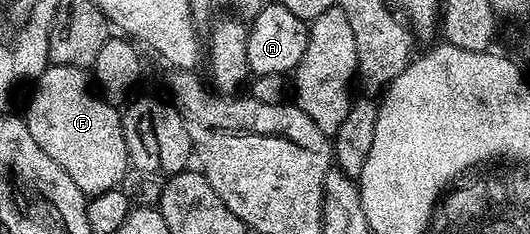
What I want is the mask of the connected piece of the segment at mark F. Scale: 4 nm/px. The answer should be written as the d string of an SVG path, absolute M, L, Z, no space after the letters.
M48 65L34 86L25 121L37 148L56 162L83 194L94 196L116 189L129 169L120 111L96 93L88 71L81 68Z

